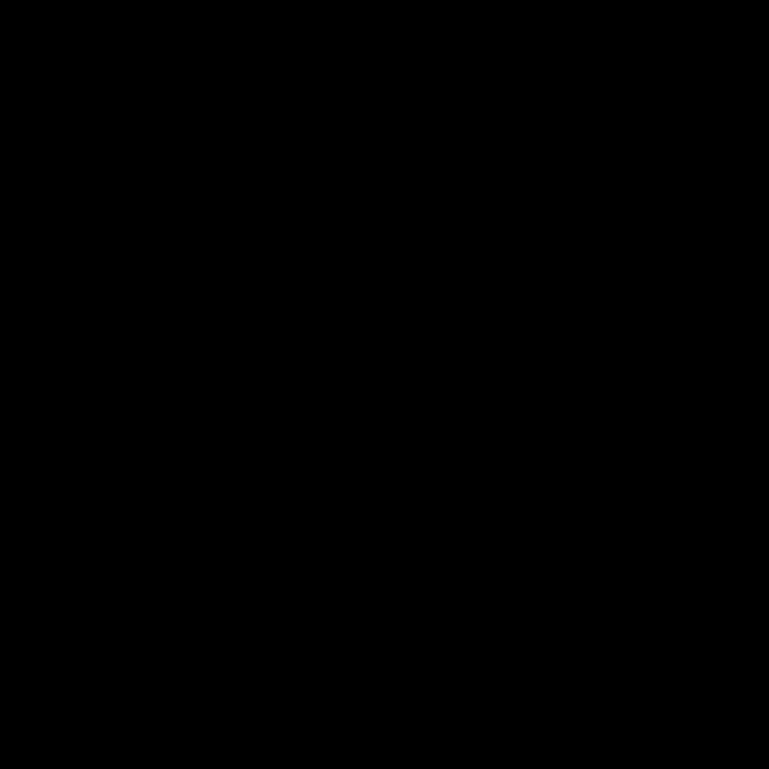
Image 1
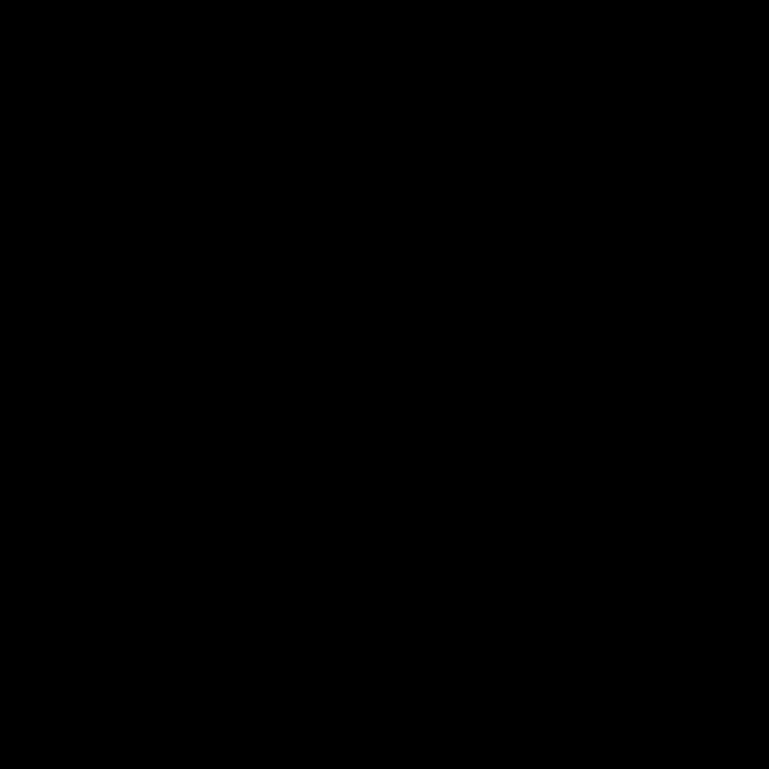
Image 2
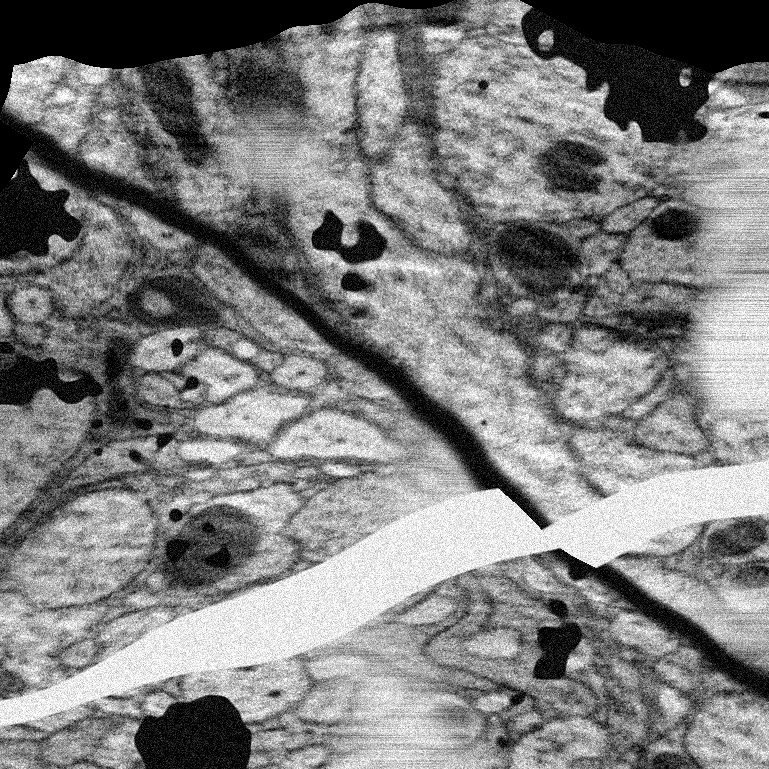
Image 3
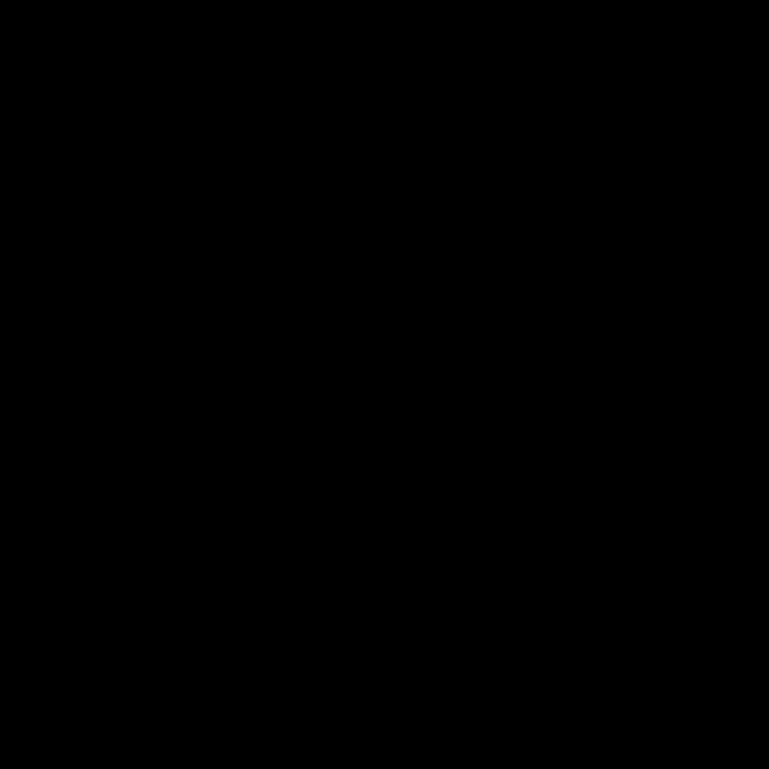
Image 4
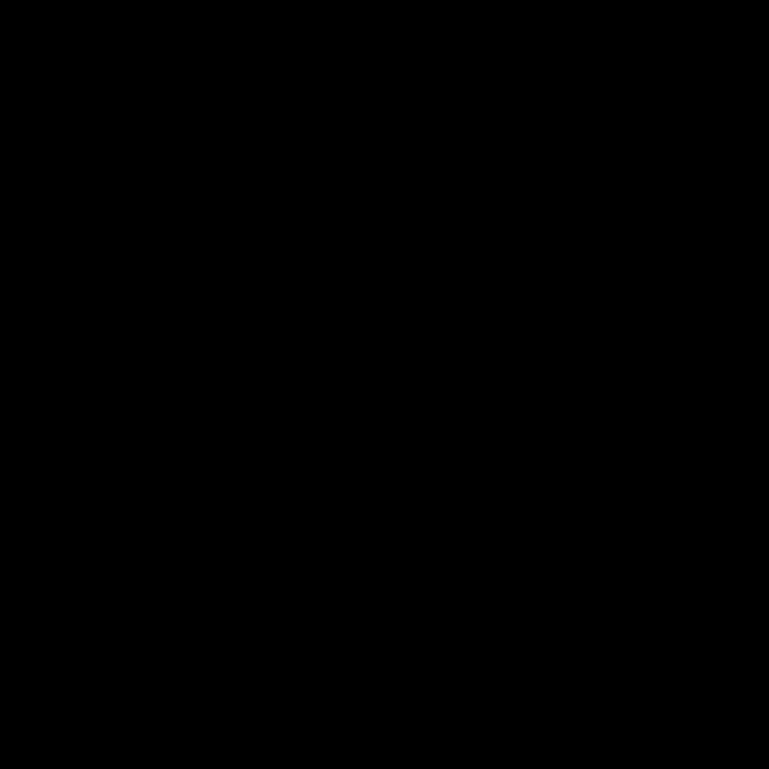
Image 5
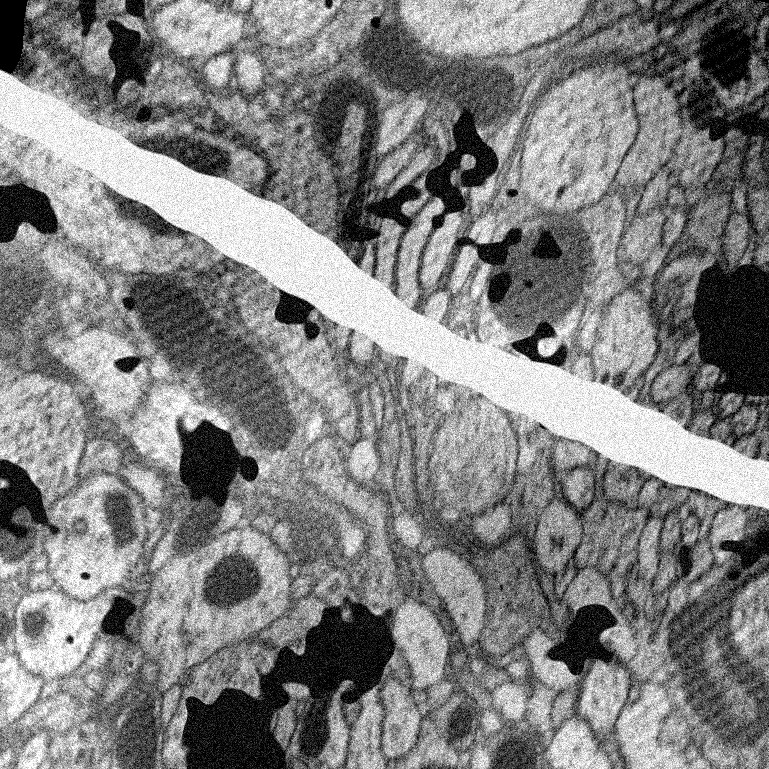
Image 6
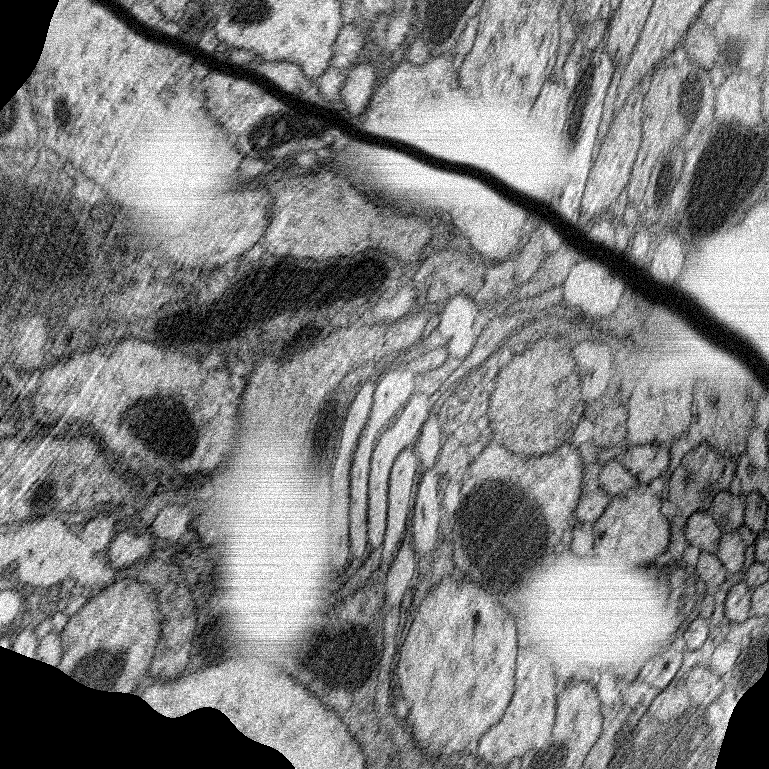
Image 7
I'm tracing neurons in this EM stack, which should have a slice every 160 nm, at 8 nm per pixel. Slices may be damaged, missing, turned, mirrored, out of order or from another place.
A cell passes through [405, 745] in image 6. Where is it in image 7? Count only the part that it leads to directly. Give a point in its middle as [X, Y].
[615, 159]

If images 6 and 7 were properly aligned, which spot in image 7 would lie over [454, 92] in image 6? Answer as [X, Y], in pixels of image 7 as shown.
[314, 633]

